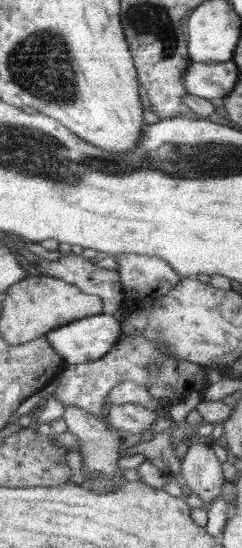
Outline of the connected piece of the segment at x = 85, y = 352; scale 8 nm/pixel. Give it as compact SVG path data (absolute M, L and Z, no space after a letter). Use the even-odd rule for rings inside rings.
M109 314L90 315L53 328L46 333L46 338L49 345L64 359L64 362L74 366L77 363L92 362L103 357L122 336L123 330L120 322Z

